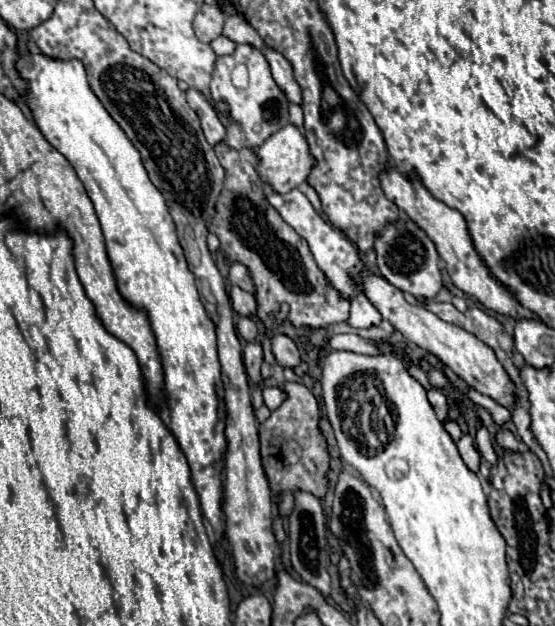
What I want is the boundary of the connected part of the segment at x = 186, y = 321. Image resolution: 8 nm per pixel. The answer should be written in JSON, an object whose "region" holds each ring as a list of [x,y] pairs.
{"region":[[[21,56],[17,62],[19,74],[29,82],[27,104],[33,112],[33,118],[47,138],[47,142],[59,150],[67,162],[75,168],[79,180],[85,186],[87,196],[91,198],[97,218],[103,228],[107,254],[117,278],[119,292],[127,302],[135,308],[143,308],[149,314],[151,328],[157,338],[157,346],[163,360],[165,372],[165,398],[171,414],[171,430],[177,438],[179,448],[183,450],[187,464],[191,468],[191,480],[201,500],[201,510],[211,522],[217,538],[223,534],[221,524],[221,460],[225,452],[225,406],[223,406],[223,386],[221,386],[221,366],[217,360],[217,344],[215,344],[215,326],[207,318],[207,312],[199,300],[199,292],[195,286],[195,278],[187,268],[183,250],[179,246],[175,226],[171,214],[167,210],[163,194],[153,186],[147,176],[147,170],[141,162],[139,150],[131,144],[125,132],[115,124],[105,106],[89,88],[85,68],[79,60],[53,60],[49,56]]]}

